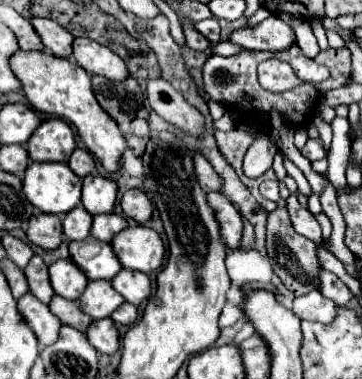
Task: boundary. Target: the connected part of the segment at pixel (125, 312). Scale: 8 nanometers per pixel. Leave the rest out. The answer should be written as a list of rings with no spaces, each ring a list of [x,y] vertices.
[[[123,303],[117,311],[113,311],[111,319],[113,319],[117,325],[133,325],[135,319],[137,319],[137,307],[131,305],[131,303]]]

